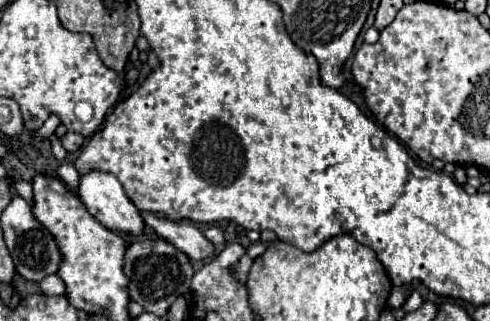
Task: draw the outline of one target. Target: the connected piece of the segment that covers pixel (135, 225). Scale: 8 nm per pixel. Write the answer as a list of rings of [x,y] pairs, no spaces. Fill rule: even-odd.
[[[90,172],[80,176],[80,186],[78,186],[78,196],[82,198],[82,202],[86,204],[88,212],[94,214],[94,218],[98,218],[108,230],[118,230],[124,234],[134,234],[140,236],[144,234],[146,222],[140,214],[140,210],[134,206],[134,202],[126,196],[122,184],[118,182],[118,178],[114,174],[108,172]]]

